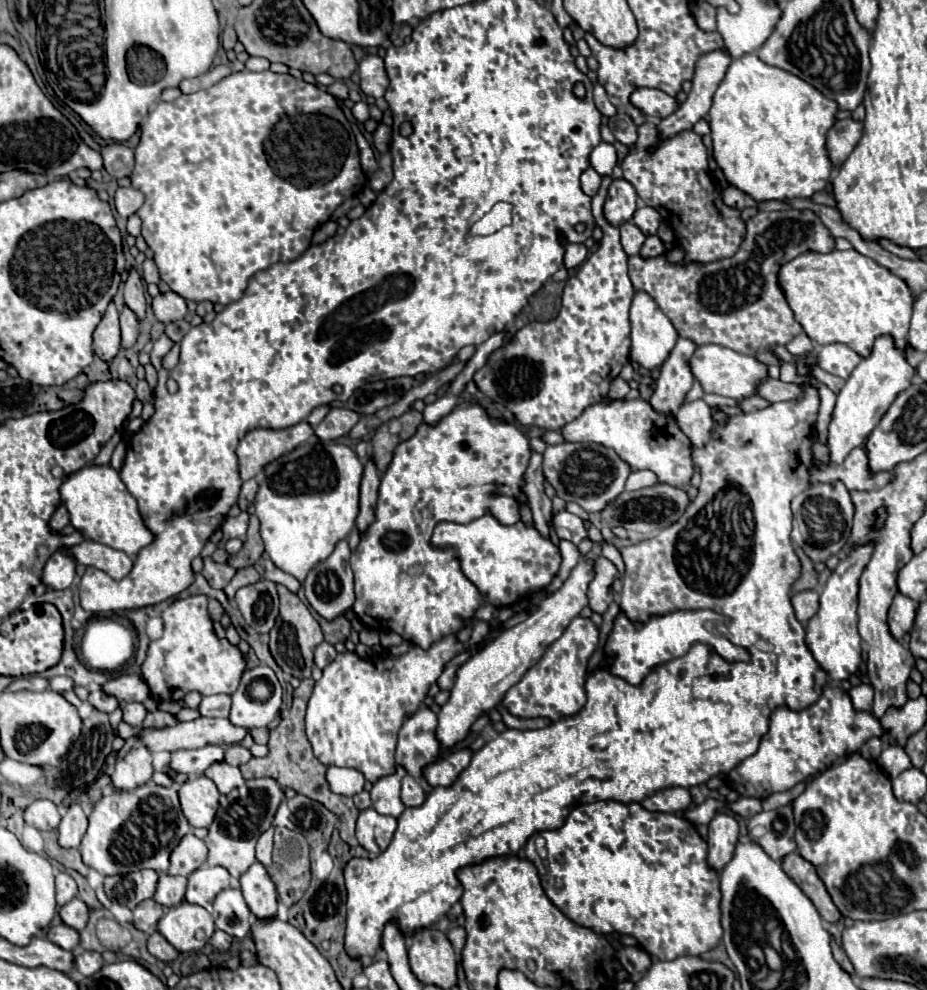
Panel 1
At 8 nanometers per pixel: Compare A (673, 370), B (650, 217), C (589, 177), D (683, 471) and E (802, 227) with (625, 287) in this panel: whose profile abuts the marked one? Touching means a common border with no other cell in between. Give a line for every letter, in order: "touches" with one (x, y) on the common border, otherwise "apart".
A: apart
B: apart
C: touches (598, 189)
D: touches (582, 413)
E: touches (629, 276)

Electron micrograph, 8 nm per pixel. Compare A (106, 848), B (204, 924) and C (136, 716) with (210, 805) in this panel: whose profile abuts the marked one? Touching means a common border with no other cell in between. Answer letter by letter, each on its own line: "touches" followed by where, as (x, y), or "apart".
A: touches (181, 809)
B: apart
C: apart

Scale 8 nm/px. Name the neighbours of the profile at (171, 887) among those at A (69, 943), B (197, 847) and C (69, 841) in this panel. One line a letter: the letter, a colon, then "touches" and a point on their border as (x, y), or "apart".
A: apart
B: touches (175, 874)
C: apart

